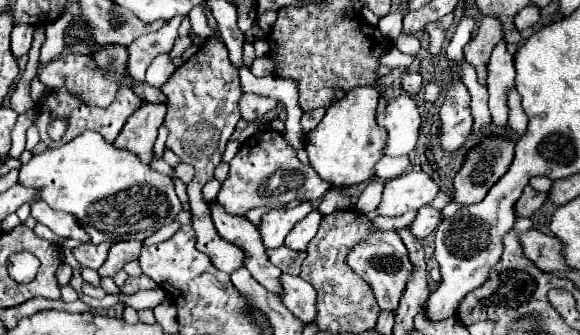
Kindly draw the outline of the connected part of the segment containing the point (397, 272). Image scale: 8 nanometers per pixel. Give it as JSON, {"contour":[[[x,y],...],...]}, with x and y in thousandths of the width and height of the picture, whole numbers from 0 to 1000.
{"contour":[[[647,690],[626,725],[612,731],[598,761],[598,791],[612,809],[629,845],[640,851],[647,899],[657,922],[681,928],[688,910],[688,887],[695,881],[695,857],[709,821],[709,785],[702,761],[702,737],[695,731],[684,690]]]}

